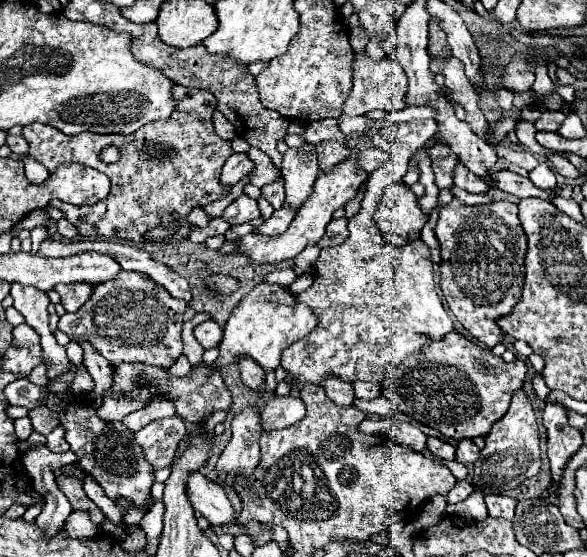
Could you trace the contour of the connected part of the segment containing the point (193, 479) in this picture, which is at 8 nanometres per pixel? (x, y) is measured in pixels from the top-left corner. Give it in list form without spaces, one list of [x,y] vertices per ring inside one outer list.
[[[192,472],[188,476],[186,496],[192,508],[200,512],[210,524],[234,522],[234,510],[224,488],[216,482],[210,482],[200,472]]]

